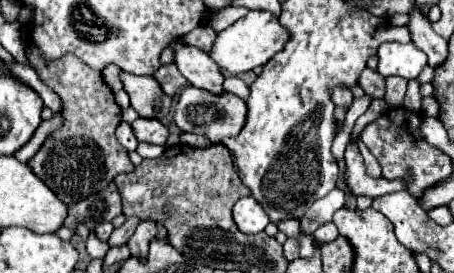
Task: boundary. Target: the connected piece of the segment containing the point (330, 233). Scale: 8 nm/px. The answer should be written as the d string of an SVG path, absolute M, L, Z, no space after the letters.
M326 222L326 224L322 224L322 226L314 232L314 238L316 238L316 240L322 240L322 242L332 242L334 238L338 238L338 230L336 230L336 226L334 226L332 222Z

